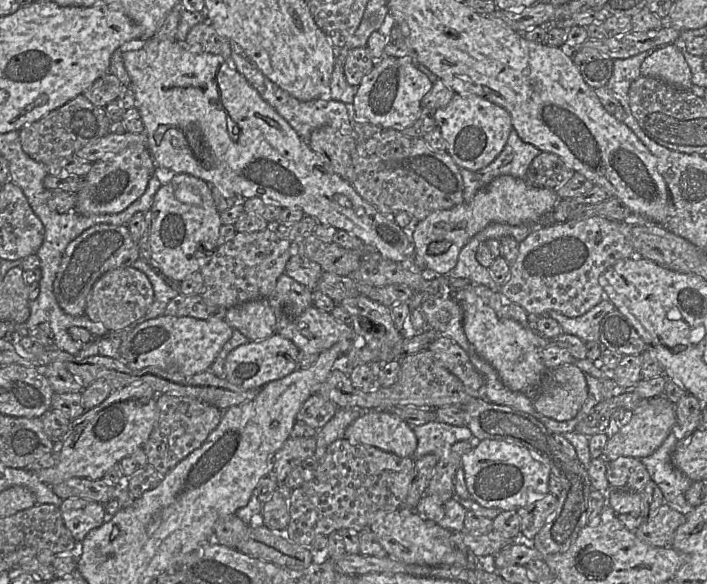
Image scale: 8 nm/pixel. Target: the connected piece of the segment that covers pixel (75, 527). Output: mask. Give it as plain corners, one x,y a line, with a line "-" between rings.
67,498
62,501
60,510
65,526
77,542
81,542
92,529
105,522
104,504
96,501

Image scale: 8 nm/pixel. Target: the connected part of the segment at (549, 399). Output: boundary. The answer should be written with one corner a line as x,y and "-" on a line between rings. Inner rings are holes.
570,363
546,371
532,402
538,413
562,422
577,415
587,396
585,374

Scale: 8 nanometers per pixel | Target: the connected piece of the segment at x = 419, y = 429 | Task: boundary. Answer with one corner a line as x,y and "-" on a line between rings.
439,420
415,426
413,430
418,442
413,455
415,460
426,454
433,454
439,459
447,454
456,442
474,437
468,426
455,426

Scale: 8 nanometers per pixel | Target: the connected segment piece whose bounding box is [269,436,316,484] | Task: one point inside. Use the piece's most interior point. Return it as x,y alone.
295,450

